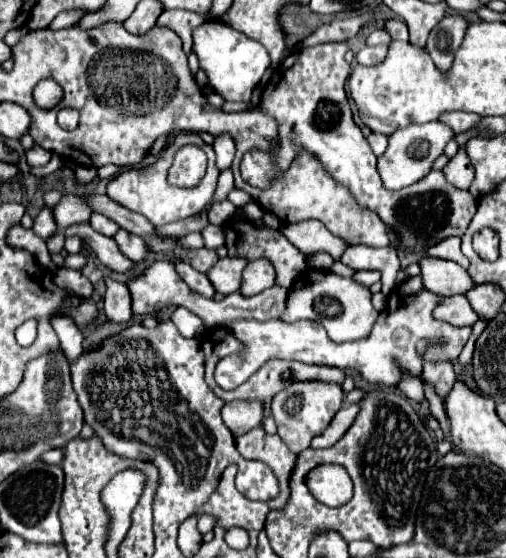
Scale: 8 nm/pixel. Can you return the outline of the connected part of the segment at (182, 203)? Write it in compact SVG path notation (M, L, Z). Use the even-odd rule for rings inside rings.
M180 132L180 134L174 134L168 142L168 146L164 148L162 156L152 164L152 166L146 166L146 168L128 168L124 172L120 172L118 176L110 178L108 182L108 188L106 188L106 194L122 204L124 208L132 210L132 212L138 212L138 214L144 214L152 224L156 226L162 226L162 224L168 224L168 222L178 222L178 220L184 220L184 218L190 218L198 212L202 212L206 208L206 204L212 200L214 192L216 192L216 182L218 182L218 174L220 170L216 168L216 154L212 152L212 146L206 144L198 134L194 132ZM182 144L198 144L206 156L208 156L208 170L206 170L206 176L212 176L212 178L204 178L198 186L194 188L176 188L176 186L170 186L166 182L166 172L172 164L172 158L174 158L174 152L178 150L178 146Z

